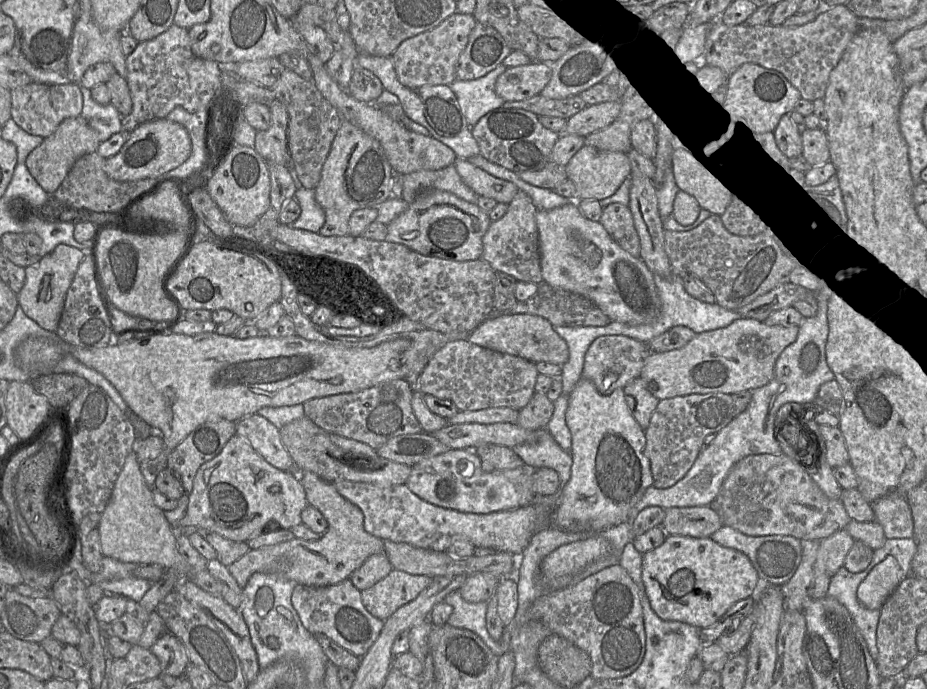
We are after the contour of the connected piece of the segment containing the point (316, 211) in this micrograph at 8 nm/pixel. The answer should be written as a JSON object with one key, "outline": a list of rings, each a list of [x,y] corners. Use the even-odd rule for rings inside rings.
{"outline":[[[298,183],[297,187],[294,198],[301,207],[301,214],[295,222],[289,225],[296,229],[317,233],[325,223],[325,212],[316,201],[314,189],[301,187]]]}

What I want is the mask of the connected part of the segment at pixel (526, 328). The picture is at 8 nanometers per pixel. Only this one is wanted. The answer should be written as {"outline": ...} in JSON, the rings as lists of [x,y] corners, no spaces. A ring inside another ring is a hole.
{"outline":[[[493,314],[467,338],[471,343],[497,352],[519,356],[535,364],[551,362],[563,365],[569,358],[568,345],[545,318],[531,314]]]}

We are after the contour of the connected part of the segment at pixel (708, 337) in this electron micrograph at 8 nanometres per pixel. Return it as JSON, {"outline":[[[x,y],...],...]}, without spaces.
{"outline":[[[741,317],[726,327],[696,334],[682,348],[663,353],[651,353],[645,360],[639,377],[659,400],[690,394],[735,394],[745,390],[755,390],[773,379],[777,359],[784,349],[796,340],[799,328],[798,325],[768,325],[765,321]]]}

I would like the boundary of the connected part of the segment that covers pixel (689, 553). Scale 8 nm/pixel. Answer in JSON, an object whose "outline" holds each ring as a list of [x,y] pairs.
{"outline":[[[670,534],[661,545],[643,554],[642,580],[651,607],[660,618],[664,620],[685,622],[701,629],[714,625],[735,602],[751,596],[758,584],[759,576],[749,557],[739,549],[720,544],[711,537],[695,538],[691,536]]]}

